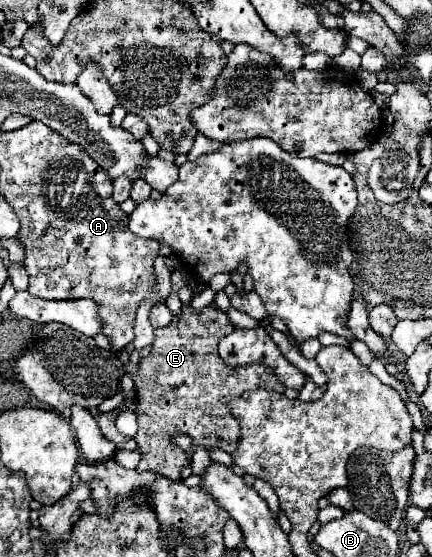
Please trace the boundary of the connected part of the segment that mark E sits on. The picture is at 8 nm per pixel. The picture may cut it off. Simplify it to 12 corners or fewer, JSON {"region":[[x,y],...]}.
{"region":[[184,306],[126,364],[138,398],[140,472],[180,480],[188,454],[232,454],[232,398],[284,392],[266,364],[232,368],[222,310]]}

